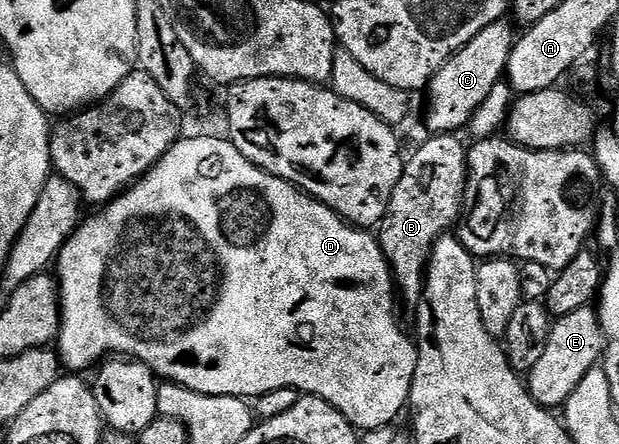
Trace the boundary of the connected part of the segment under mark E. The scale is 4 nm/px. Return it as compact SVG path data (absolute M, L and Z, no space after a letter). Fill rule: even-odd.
M590 306L577 309L568 316L556 318L551 324L549 341L545 345L545 353L537 360L537 365L526 376L527 390L542 407L548 409L562 408L573 389L581 385L581 381L603 358L603 330L599 324L599 316Z

